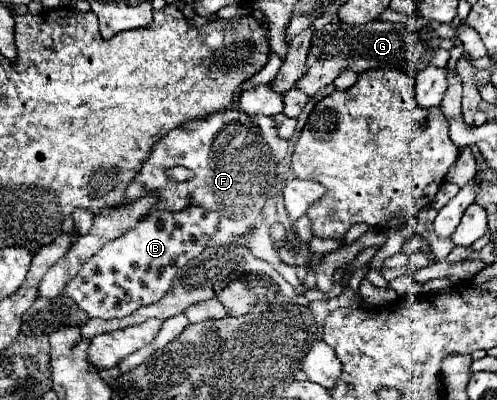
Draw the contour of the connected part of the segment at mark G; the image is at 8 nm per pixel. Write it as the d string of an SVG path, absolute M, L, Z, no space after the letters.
M414 18L406 24L374 20L362 26L350 26L346 22L332 22L314 34L308 52L306 76L302 76L302 80L298 80L294 88L300 88L308 96L314 96L322 86L332 84L334 78L340 76L340 72L346 68L352 68L358 74L372 68L392 68L416 74L430 64L434 50L438 50L438 42L440 38L420 18Z

